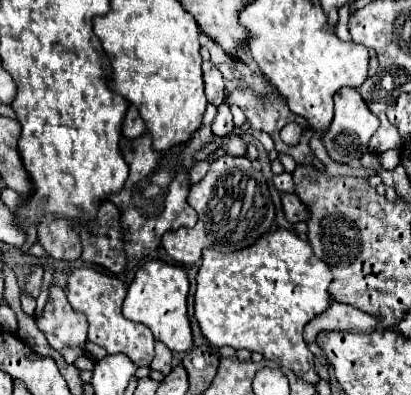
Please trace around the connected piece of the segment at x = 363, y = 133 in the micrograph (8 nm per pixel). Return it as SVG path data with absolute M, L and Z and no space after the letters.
M341 89L335 95L335 117L329 131L323 135L323 145L329 157L337 163L353 163L359 161L363 153L369 151L369 139L379 127L379 119L369 111L365 101L361 99L357 89Z

